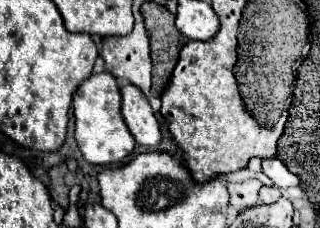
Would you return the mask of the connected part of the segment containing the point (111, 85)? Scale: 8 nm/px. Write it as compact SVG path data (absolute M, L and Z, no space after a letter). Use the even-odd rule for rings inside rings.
M92 73L80 83L74 93L74 117L76 117L76 143L84 159L94 165L112 165L122 163L134 151L134 137L128 131L128 125L120 113L120 91L116 77L108 73Z

